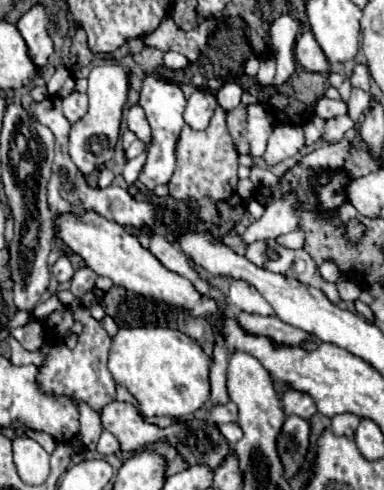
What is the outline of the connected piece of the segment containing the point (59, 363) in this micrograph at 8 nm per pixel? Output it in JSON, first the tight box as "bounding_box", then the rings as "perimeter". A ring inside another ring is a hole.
{"bounding_box":[38,307,114,411],"perimeter":[[[80,307],[74,311],[74,319],[82,321],[84,331],[78,337],[78,343],[74,349],[68,349],[64,343],[52,345],[46,363],[40,367],[38,383],[42,391],[56,393],[56,395],[68,395],[74,403],[86,401],[96,411],[100,411],[106,403],[114,399],[114,379],[106,367],[108,363],[108,351],[110,351],[110,337],[104,331],[104,327],[90,315],[88,307]]]}

